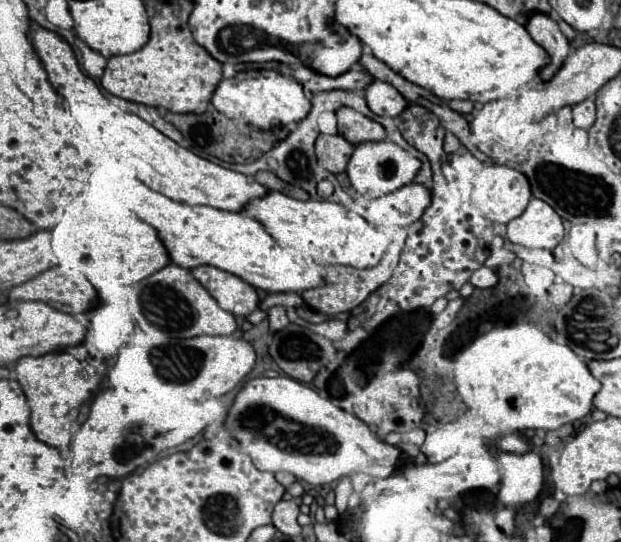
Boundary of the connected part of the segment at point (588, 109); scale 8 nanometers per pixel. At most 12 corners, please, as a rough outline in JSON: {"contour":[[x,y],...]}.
{"contour":[[593,97],[573,105],[575,127],[589,129],[595,123]]}

